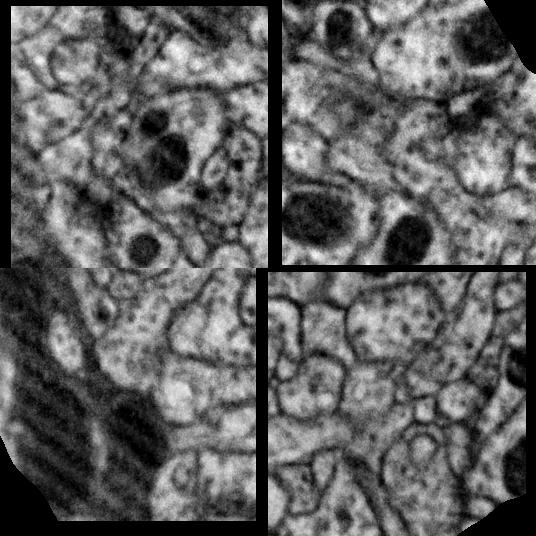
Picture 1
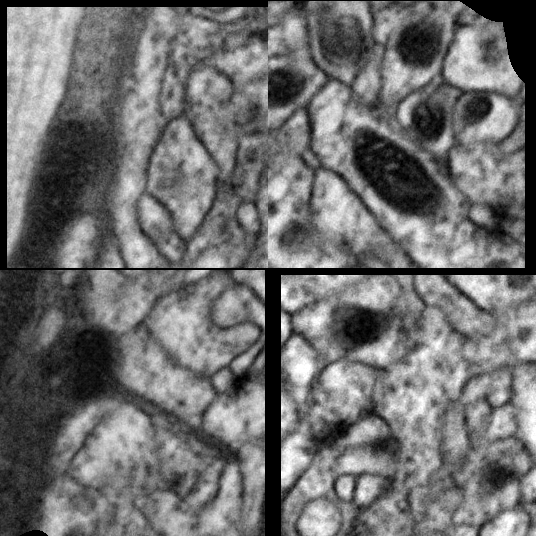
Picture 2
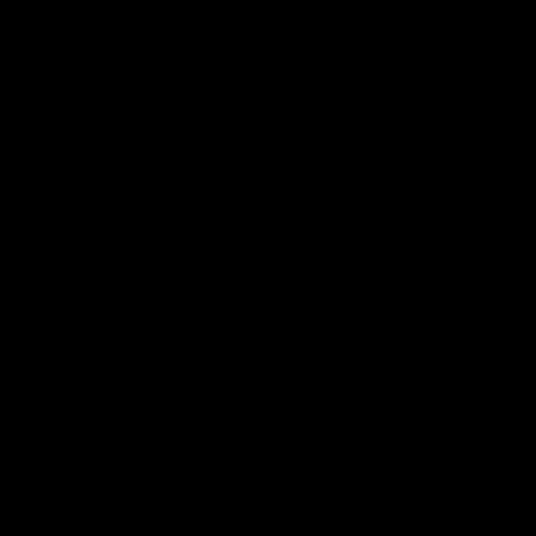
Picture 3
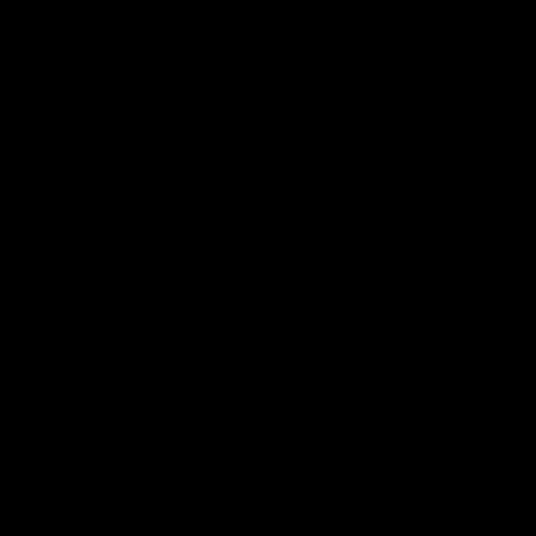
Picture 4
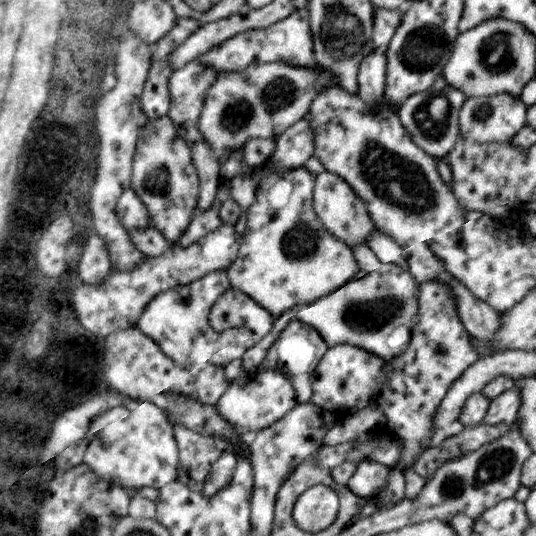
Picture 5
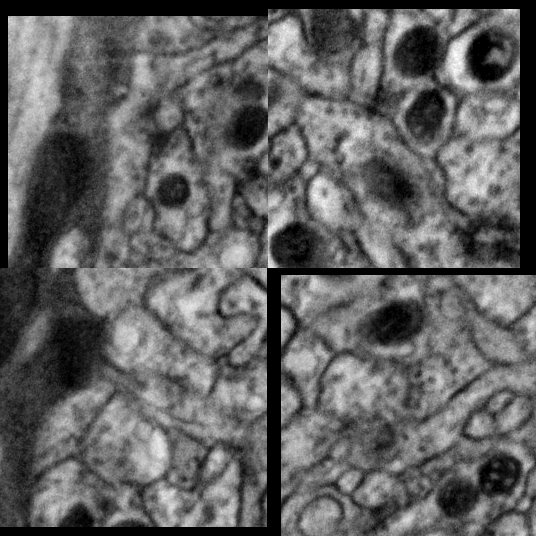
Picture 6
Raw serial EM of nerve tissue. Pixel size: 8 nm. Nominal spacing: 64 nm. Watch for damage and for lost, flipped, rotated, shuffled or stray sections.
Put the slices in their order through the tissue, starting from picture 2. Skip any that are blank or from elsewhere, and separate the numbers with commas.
2, 5, 6, 1

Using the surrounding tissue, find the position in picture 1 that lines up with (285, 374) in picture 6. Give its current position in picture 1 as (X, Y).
(314, 354)

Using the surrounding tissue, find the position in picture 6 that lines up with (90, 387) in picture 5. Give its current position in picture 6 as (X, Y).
(97, 371)

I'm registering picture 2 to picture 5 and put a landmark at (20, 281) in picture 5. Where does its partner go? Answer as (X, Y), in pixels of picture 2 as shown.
(26, 277)

